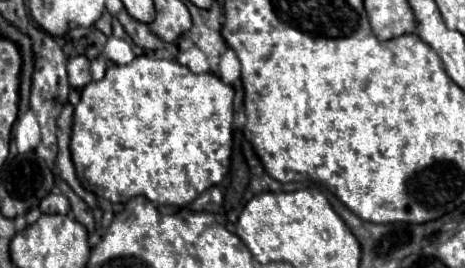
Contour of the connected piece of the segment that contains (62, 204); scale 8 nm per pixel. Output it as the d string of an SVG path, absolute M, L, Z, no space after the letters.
M49 193L47 197L41 199L39 209L41 209L41 213L59 213L59 215L67 215L67 213L69 213L69 201L67 201L67 197L63 197L63 195Z

